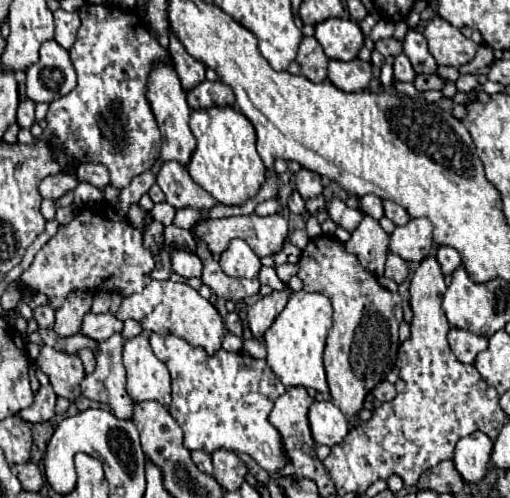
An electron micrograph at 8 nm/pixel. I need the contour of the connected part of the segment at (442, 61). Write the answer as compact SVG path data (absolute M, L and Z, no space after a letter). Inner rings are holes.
M441 17L431 19L427 23L423 35L429 43L431 55L435 57L435 61L439 65L461 67L475 57L477 45Z

